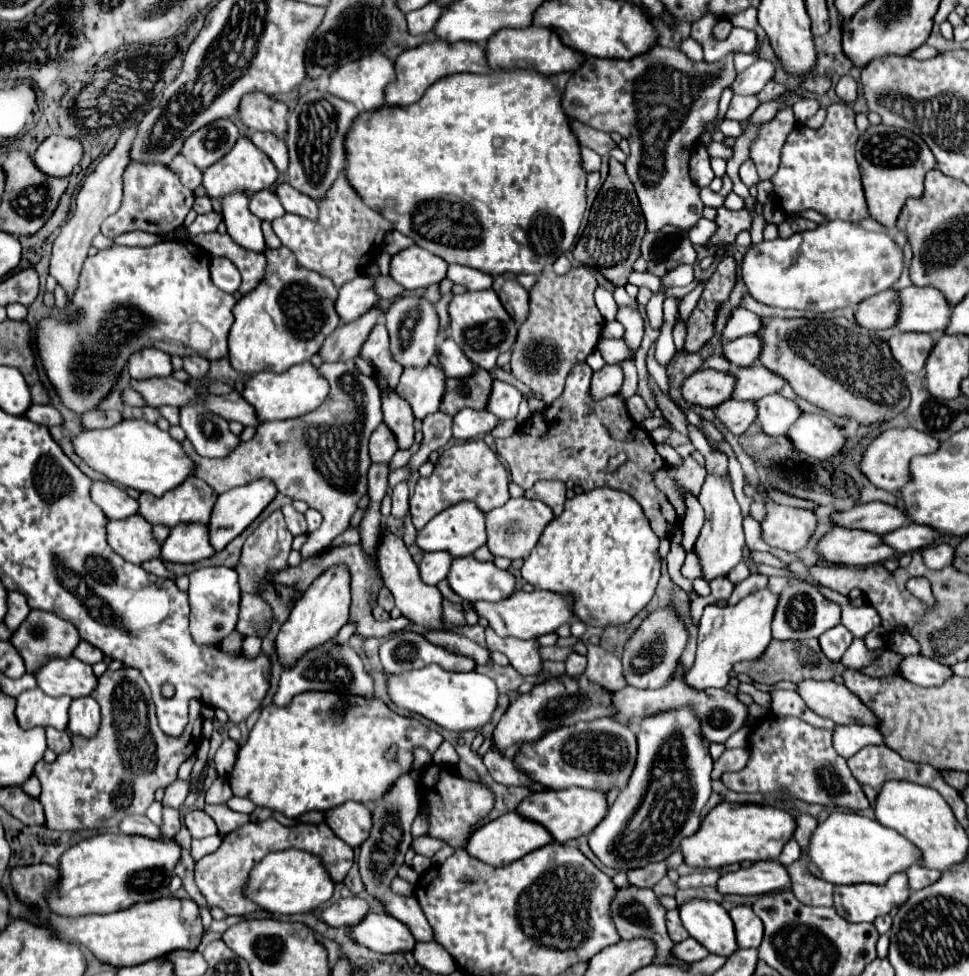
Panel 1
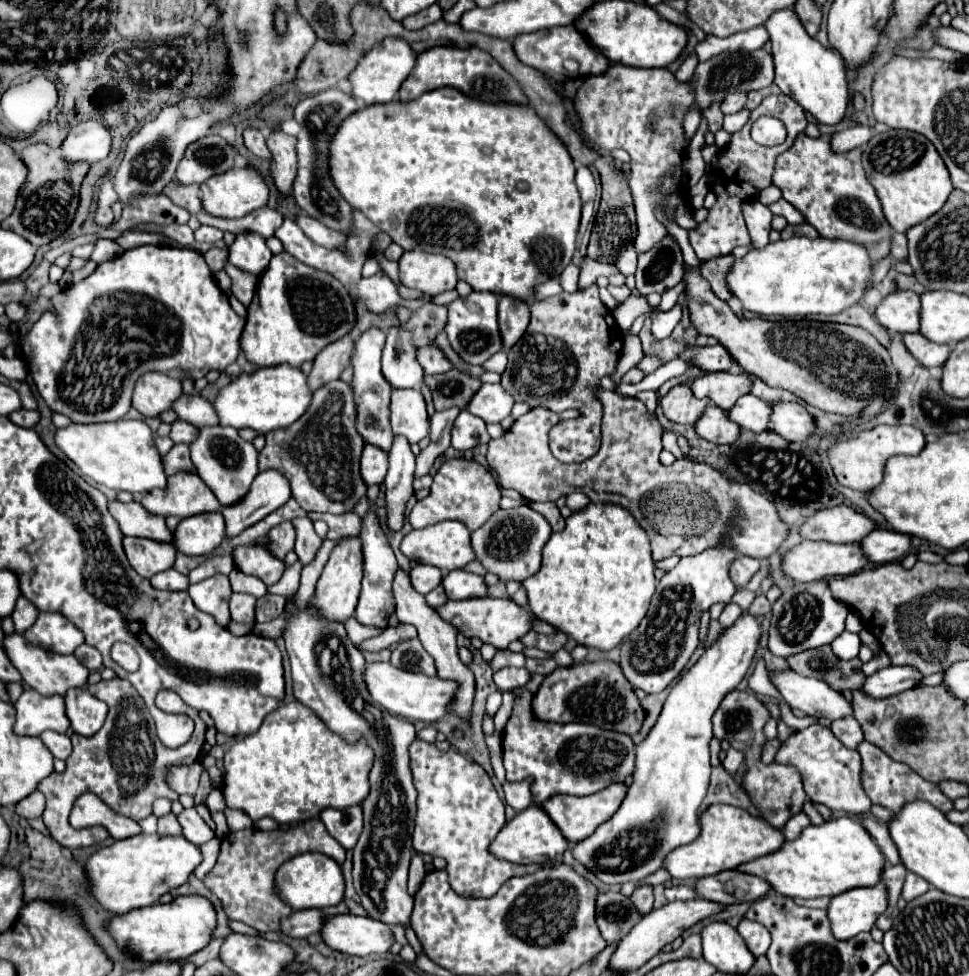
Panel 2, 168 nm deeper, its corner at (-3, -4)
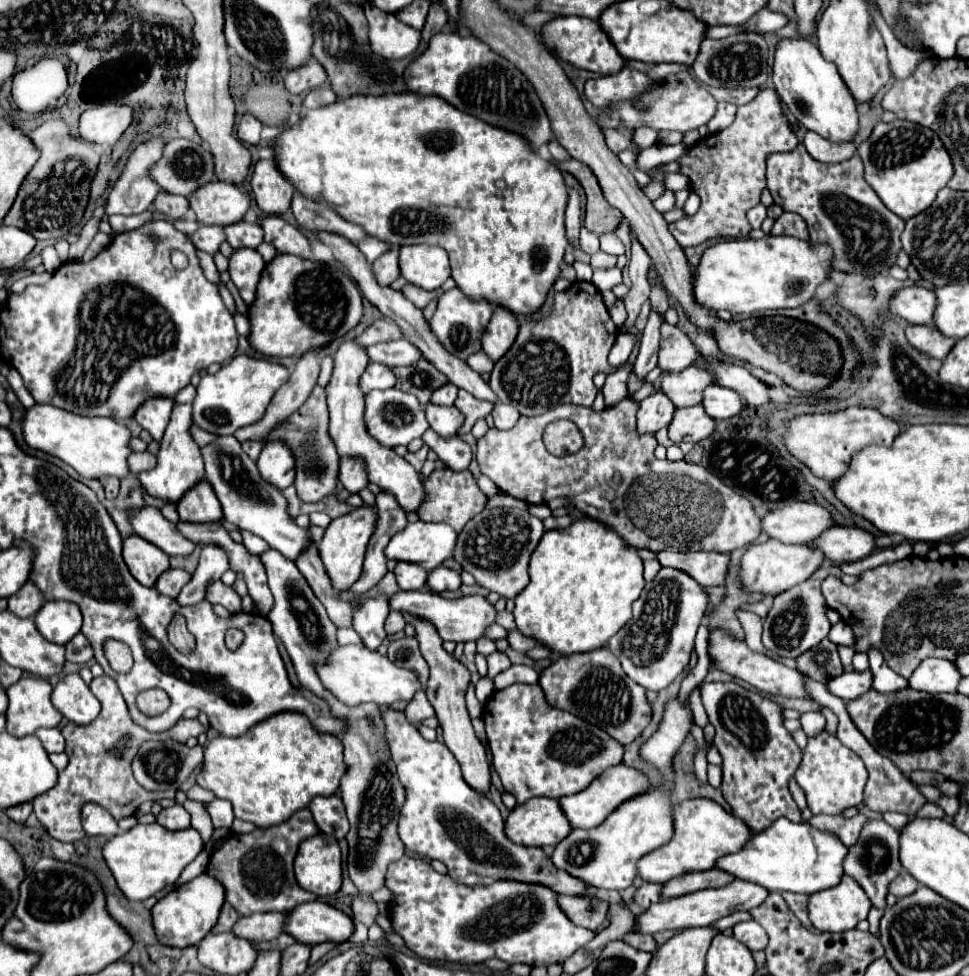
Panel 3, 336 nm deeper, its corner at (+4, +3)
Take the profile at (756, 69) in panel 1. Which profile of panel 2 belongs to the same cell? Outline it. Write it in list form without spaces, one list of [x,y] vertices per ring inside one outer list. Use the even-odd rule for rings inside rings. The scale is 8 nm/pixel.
[[[734,92],[734,94],[728,94],[728,96],[722,100],[720,110],[722,110],[722,114],[734,114],[734,112],[742,110],[744,102],[746,102],[746,94],[744,94],[744,92]]]

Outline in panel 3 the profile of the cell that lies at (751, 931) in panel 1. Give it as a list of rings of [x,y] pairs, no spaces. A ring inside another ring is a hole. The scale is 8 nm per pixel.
[[[741,921],[733,927],[733,937],[741,943],[745,943],[751,951],[757,951],[757,949],[765,949],[767,945],[767,933],[765,929],[757,923],[757,921]]]

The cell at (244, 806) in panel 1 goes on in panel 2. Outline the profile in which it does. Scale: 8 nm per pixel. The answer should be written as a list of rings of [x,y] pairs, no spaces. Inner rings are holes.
[[[226,808],[224,814],[226,814],[226,822],[228,822],[230,832],[244,830],[244,828],[252,828],[252,826],[254,826],[254,822],[252,822],[244,812],[240,812],[240,810],[230,810],[230,808]]]

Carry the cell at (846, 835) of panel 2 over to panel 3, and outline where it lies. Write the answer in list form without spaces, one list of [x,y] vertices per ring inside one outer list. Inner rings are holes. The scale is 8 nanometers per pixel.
[[[779,819],[763,833],[757,833],[741,851],[721,857],[717,867],[735,875],[737,879],[757,883],[765,889],[783,887],[783,891],[811,895],[839,885],[845,875],[843,859],[847,853],[847,845],[843,845],[843,841],[831,831],[821,831],[809,823]]]

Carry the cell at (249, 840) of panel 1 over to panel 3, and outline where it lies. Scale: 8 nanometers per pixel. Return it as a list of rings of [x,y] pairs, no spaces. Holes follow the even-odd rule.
[[[301,809],[281,825],[273,825],[267,829],[255,829],[245,835],[229,835],[221,849],[217,849],[207,867],[207,875],[217,879],[225,889],[225,901],[233,905],[233,909],[249,917],[261,911],[291,911],[307,901],[317,899],[307,891],[301,891],[295,879],[287,879],[287,871],[293,869],[293,859],[301,841],[319,835],[319,827],[315,825],[311,811]]]

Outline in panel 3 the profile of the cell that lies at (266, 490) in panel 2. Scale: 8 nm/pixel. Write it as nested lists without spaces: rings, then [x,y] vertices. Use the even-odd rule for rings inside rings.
[[[271,441],[263,447],[257,459],[257,469],[261,477],[279,491],[287,489],[295,479],[295,461],[291,457],[291,451],[277,441]]]

